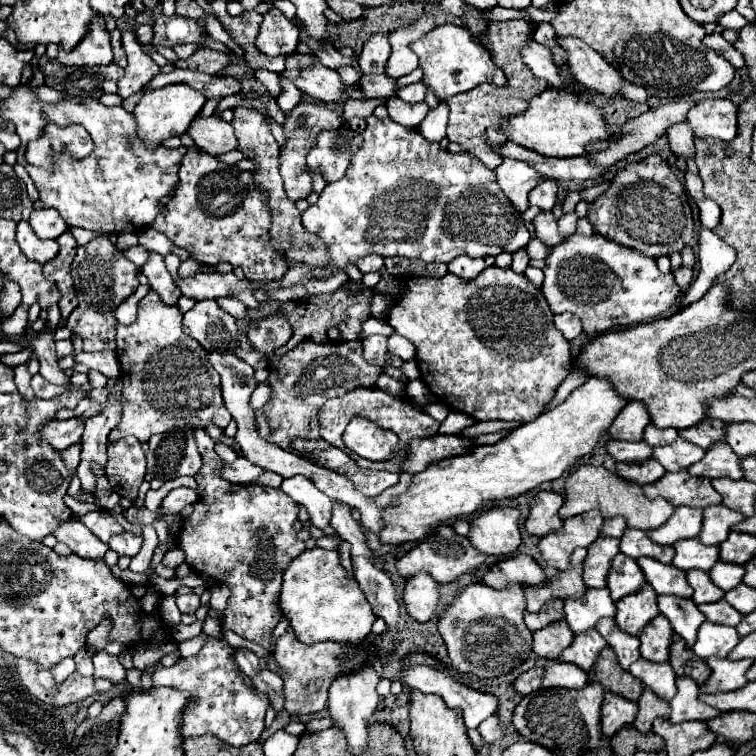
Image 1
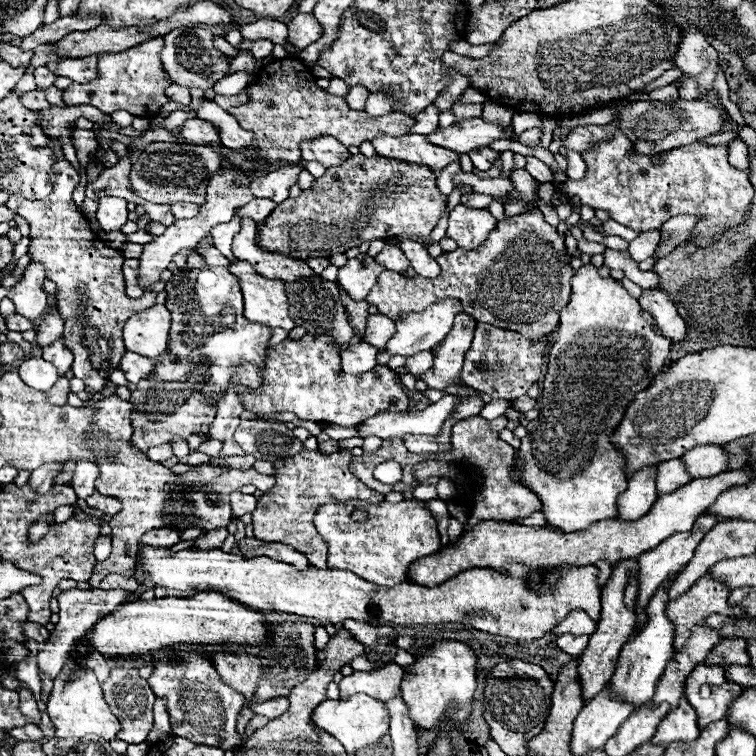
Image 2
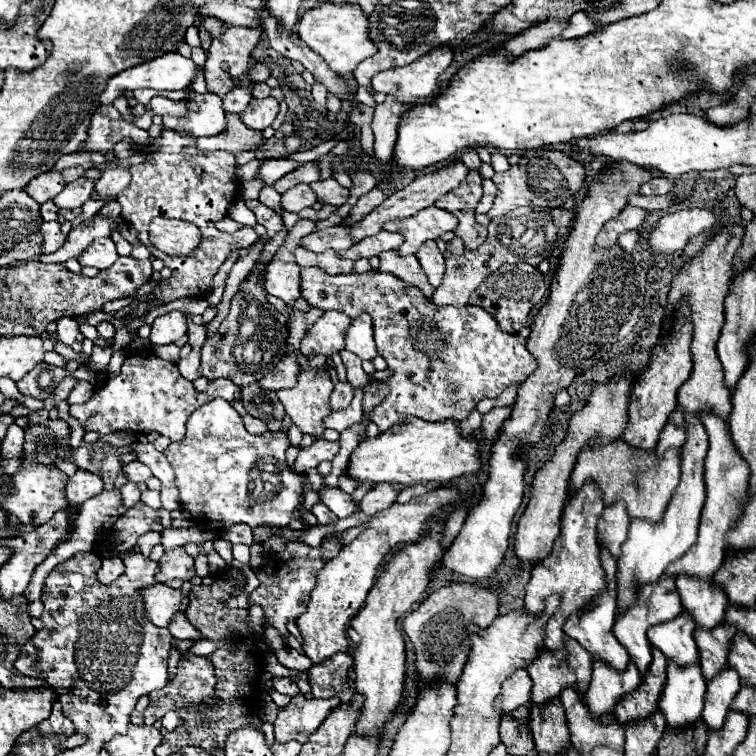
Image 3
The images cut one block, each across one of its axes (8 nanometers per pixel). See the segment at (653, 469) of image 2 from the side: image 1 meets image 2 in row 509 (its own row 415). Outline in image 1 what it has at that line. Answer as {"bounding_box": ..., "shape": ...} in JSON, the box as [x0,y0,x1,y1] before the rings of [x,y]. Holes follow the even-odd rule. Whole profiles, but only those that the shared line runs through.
{"bounding_box":[608,400,650,442],"shape":[[[630,400],[612,422],[608,434],[616,440],[634,442],[634,440],[642,440],[642,432],[648,424],[650,424],[650,414],[646,404],[640,400]]]}

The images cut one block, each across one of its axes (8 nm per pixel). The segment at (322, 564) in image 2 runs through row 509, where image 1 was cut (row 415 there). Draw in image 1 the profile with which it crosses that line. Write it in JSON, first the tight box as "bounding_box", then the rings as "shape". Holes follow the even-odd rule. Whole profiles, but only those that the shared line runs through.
{"bounding_box":[256,340,382,450],"shape":[[[278,340],[276,348],[272,350],[272,356],[268,356],[271,366],[268,384],[272,388],[272,396],[270,396],[268,404],[264,404],[260,410],[256,410],[256,426],[258,426],[260,438],[264,438],[266,442],[272,442],[272,444],[278,444],[282,450],[292,450],[292,438],[320,440],[318,410],[322,408],[322,404],[328,398],[340,398],[340,396],[352,392],[358,386],[372,388],[372,386],[376,386],[376,380],[382,374],[382,370],[378,366],[374,366],[374,364],[364,360],[362,344],[358,340],[332,342],[332,344],[320,344],[320,342],[314,342],[314,340],[302,340],[296,348],[292,348],[292,352],[288,352],[284,356],[275,356],[274,351],[286,344],[287,341]]]}

